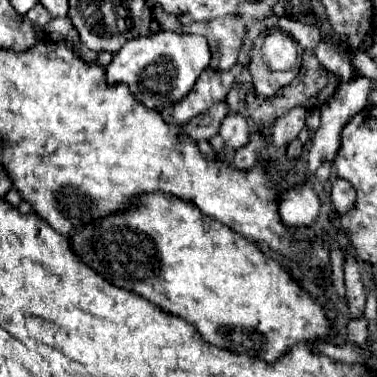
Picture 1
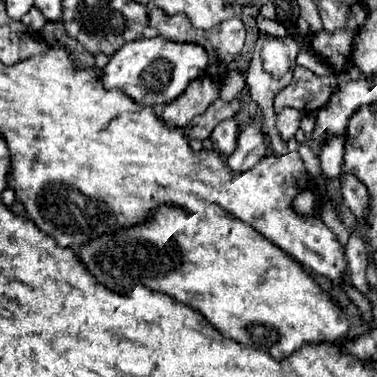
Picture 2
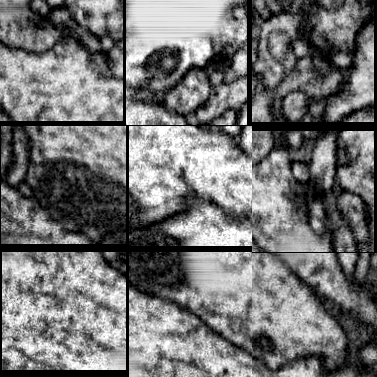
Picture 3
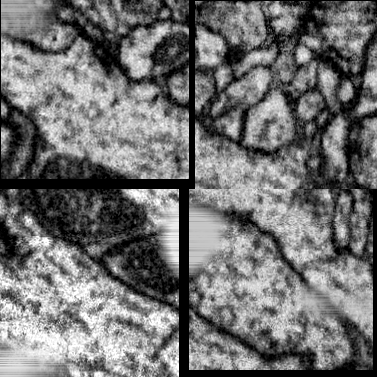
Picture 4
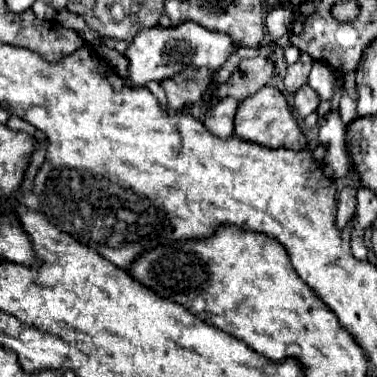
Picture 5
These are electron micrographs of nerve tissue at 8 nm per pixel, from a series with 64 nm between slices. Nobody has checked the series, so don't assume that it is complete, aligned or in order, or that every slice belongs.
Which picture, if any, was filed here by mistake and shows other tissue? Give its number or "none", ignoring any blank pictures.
none

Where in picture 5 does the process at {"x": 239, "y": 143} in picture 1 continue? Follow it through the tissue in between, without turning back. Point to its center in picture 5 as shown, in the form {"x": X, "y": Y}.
{"x": 220, "y": 121}

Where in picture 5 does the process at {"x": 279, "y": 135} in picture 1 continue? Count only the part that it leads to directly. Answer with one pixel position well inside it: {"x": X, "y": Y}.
{"x": 307, "y": 101}

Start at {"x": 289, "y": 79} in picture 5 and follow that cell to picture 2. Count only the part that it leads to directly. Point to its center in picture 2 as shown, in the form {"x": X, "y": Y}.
{"x": 308, "y": 93}

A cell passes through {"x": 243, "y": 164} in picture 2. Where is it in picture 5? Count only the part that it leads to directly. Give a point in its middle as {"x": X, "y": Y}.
{"x": 266, "y": 119}

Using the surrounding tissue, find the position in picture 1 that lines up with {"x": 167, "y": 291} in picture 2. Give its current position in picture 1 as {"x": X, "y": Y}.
{"x": 160, "y": 298}

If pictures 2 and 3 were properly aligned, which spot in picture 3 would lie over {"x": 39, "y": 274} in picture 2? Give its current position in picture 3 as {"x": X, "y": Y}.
{"x": 47, "y": 260}

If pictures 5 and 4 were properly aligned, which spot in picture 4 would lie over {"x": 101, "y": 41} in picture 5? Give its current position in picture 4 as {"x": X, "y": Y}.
{"x": 102, "y": 31}

